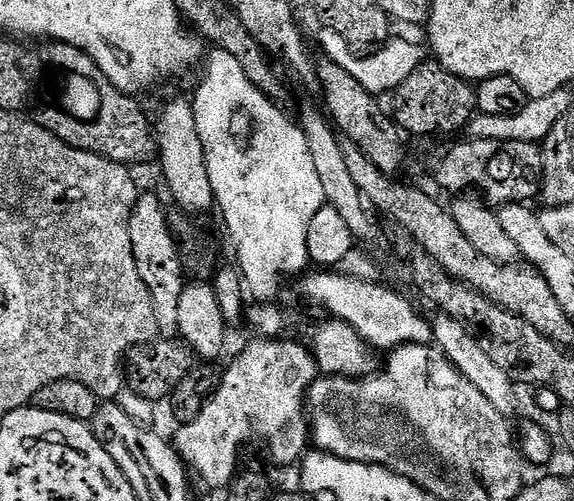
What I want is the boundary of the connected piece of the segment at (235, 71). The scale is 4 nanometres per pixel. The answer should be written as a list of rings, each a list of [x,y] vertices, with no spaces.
[[[212,49],[205,78],[200,84],[195,98],[193,110],[198,130],[198,136],[204,152],[239,152],[243,158],[243,170],[251,170],[249,180],[255,182],[255,188],[249,190],[249,206],[253,206],[253,254],[247,248],[241,248],[243,266],[239,269],[244,285],[253,300],[261,302],[274,299],[278,292],[275,290],[275,278],[284,279],[288,274],[297,274],[310,265],[306,238],[313,218],[326,205],[321,179],[317,174],[313,158],[306,147],[300,127],[291,121],[277,108],[273,108],[273,100],[259,89],[258,85],[250,82],[243,72],[242,64],[235,56]]]

